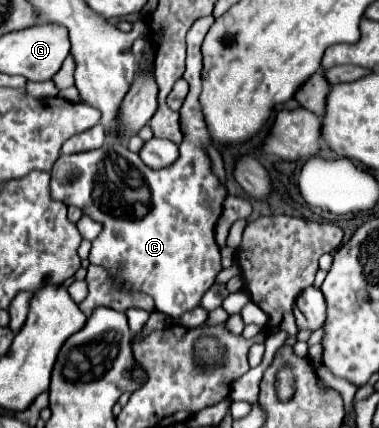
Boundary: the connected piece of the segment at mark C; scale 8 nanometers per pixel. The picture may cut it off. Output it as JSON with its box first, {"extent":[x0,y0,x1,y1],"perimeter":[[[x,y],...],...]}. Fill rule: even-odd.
{"extent":[50,16,228,322],"perimeter":[[[214,16],[200,18],[186,34],[188,58],[184,78],[190,82],[190,92],[180,108],[180,130],[184,134],[180,158],[170,168],[152,170],[138,154],[114,142],[90,152],[62,154],[52,168],[50,182],[50,196],[54,200],[66,206],[74,204],[102,224],[100,236],[92,242],[90,262],[108,268],[118,284],[152,296],[156,308],[174,322],[182,312],[200,304],[222,270],[214,228],[228,192],[212,172],[206,152],[210,134],[198,104],[202,92],[200,46],[214,20]]]}

